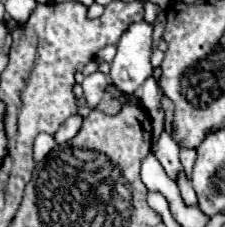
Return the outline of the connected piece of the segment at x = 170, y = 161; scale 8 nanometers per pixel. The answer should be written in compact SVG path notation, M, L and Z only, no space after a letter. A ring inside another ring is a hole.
M163 130L161 136L159 136L159 140L153 142L151 152L161 162L161 166L165 168L165 172L169 176L177 174L177 170L183 170L183 166L179 162L179 146L173 142L173 138L169 136L167 130Z

